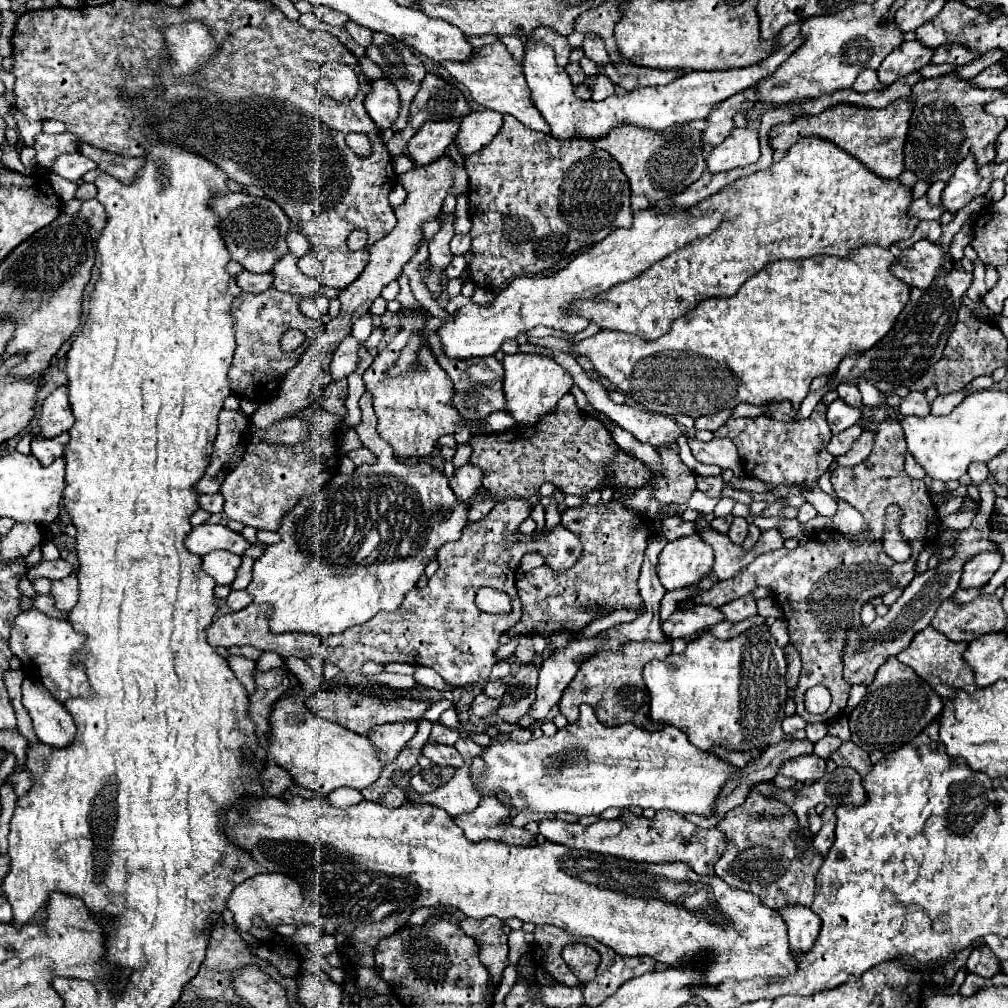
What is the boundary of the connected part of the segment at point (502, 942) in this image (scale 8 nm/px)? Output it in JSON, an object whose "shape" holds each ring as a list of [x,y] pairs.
{"shape":[[[465,918],[463,922],[457,922],[461,930],[469,936],[473,936],[481,946],[481,962],[491,972],[491,982],[497,986],[501,982],[501,972],[507,966],[507,934],[503,932],[503,920],[499,918],[483,918],[483,920],[471,920]]]}

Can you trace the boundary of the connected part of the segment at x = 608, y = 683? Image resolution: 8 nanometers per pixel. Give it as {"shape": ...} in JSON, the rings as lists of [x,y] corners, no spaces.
{"shape":[[[643,642],[643,644],[627,644],[617,652],[599,652],[595,660],[585,660],[573,678],[573,682],[565,688],[563,698],[559,702],[559,712],[575,722],[579,718],[579,706],[591,704],[601,724],[615,726],[631,722],[643,730],[655,730],[657,724],[649,720],[649,690],[643,682],[643,668],[651,660],[663,660],[671,654],[671,642]]]}

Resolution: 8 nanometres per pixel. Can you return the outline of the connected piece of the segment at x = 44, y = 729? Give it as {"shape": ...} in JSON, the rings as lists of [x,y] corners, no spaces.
{"shape":[[[23,680],[23,706],[27,708],[37,738],[53,748],[67,748],[75,742],[77,726],[67,708],[57,702],[39,680]]]}

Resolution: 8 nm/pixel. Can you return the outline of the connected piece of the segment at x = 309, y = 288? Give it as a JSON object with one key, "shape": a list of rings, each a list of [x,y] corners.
{"shape":[[[287,252],[273,268],[275,276],[275,288],[283,292],[293,292],[293,294],[303,294],[303,296],[317,296],[319,294],[319,284],[313,278],[307,278],[305,274],[299,272],[297,268],[297,256],[293,252]]]}

